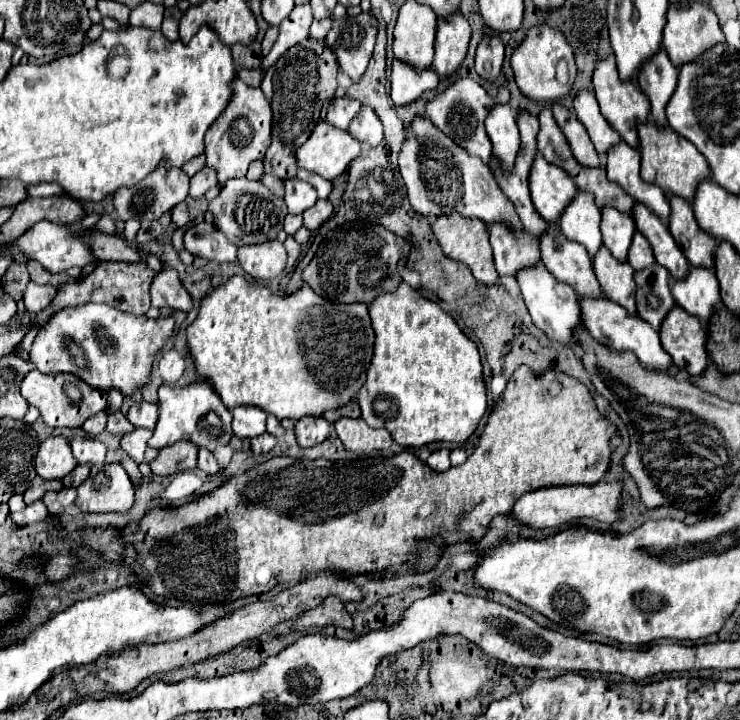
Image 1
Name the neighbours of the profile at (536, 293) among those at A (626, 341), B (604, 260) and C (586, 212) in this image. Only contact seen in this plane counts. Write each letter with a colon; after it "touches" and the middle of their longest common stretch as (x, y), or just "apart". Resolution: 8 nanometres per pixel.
A: touches (580, 313)
B: apart
C: apart

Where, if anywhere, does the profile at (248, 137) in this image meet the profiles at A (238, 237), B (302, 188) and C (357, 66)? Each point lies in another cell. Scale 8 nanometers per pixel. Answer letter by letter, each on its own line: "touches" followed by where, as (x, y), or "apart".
A: touches (231, 179)
B: apart
C: apart

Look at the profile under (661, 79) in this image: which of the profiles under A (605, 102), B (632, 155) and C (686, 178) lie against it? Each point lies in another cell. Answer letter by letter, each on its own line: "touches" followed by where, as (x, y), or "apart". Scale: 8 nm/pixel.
A: touches (644, 95)
B: apart
C: touches (656, 124)

